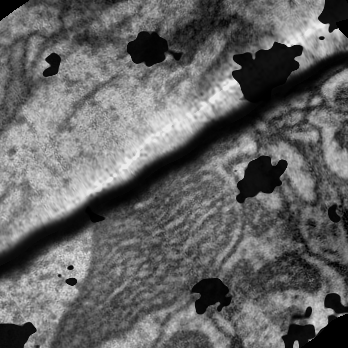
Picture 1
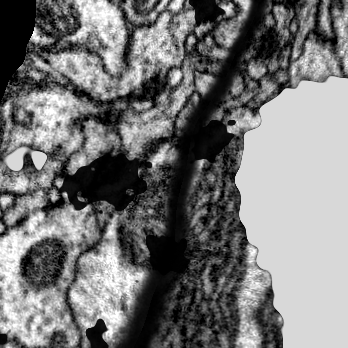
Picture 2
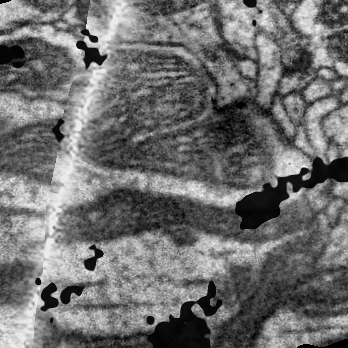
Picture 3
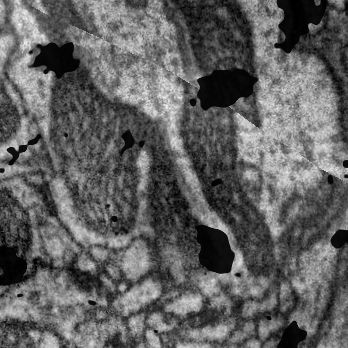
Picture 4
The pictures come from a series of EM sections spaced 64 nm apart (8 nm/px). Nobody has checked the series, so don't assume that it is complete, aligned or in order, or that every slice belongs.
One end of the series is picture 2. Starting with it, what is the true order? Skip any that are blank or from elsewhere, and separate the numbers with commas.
2, 4, 3, 1

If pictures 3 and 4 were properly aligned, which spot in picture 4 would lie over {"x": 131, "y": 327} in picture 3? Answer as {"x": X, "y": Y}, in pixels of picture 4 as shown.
{"x": 346, "y": 116}

